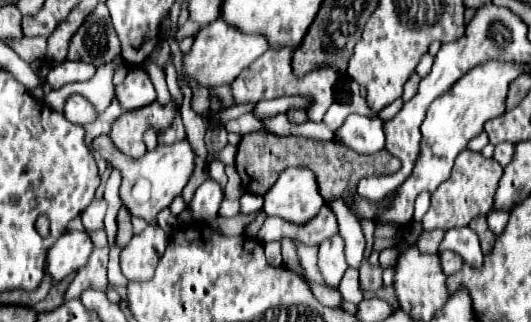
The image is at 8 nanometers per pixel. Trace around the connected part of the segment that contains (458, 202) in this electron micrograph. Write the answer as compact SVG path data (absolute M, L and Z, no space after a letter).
M512 142L496 144L494 146L494 158L484 158L480 152L472 152L472 150L460 152L458 158L456 158L456 164L452 168L452 176L446 182L442 182L436 188L436 192L432 192L430 210L422 218L424 230L460 228L460 226L468 226L468 222L474 216L488 214L492 210L498 180L502 178L502 166L506 166L512 160L512 154L514 154L514 144Z

